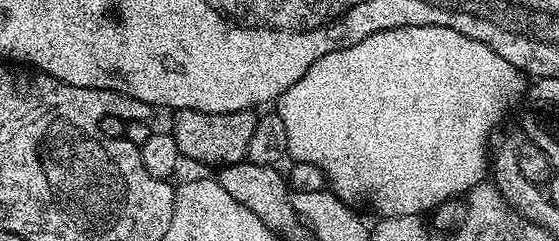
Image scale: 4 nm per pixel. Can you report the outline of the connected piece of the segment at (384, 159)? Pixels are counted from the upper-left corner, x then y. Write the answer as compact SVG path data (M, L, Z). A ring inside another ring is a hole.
M404 26L394 30L375 32L375 36L367 36L367 40L359 40L359 44L351 44L342 50L331 52L311 68L283 96L275 103L275 113L283 120L287 128L288 157L293 162L306 162L315 164L325 173L328 189L337 197L342 198L346 204L357 204L364 198L370 198L373 206L378 210L381 218L425 216L437 210L445 203L452 203L457 197L468 195L476 186L484 183L487 171L491 166L491 142L489 146L489 133L497 126L497 121L505 114L505 109L513 101L522 97L527 86L526 75L515 69L499 52L487 48L479 40L471 40L471 36L463 36L463 32L455 32L446 26Z

